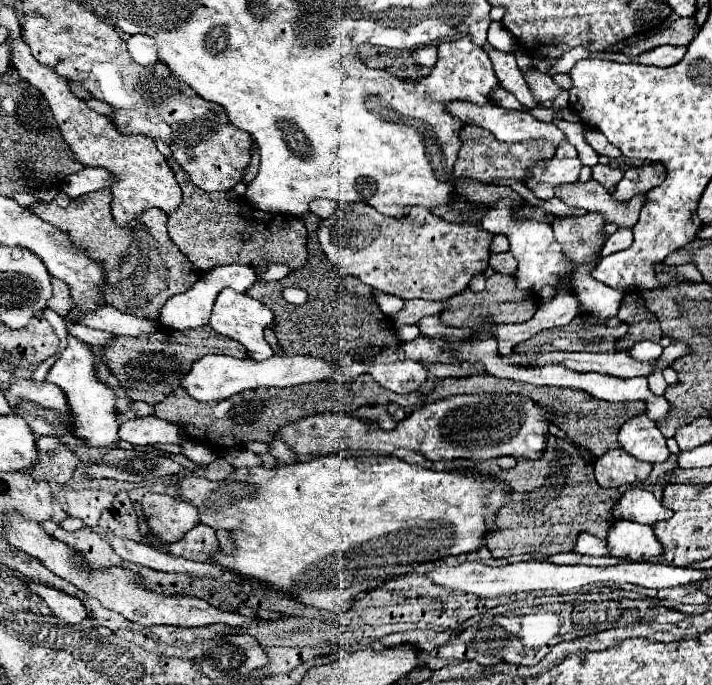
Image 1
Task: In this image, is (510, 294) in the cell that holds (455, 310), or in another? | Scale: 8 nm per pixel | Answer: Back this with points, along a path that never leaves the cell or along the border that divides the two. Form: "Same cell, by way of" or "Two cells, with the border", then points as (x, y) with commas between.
Same cell, by way of (480, 300)

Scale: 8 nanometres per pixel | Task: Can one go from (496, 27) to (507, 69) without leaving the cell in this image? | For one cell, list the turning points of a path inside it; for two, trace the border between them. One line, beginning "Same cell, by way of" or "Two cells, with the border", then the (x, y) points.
Two cells, with the border (487, 42), (496, 51), (513, 54)

